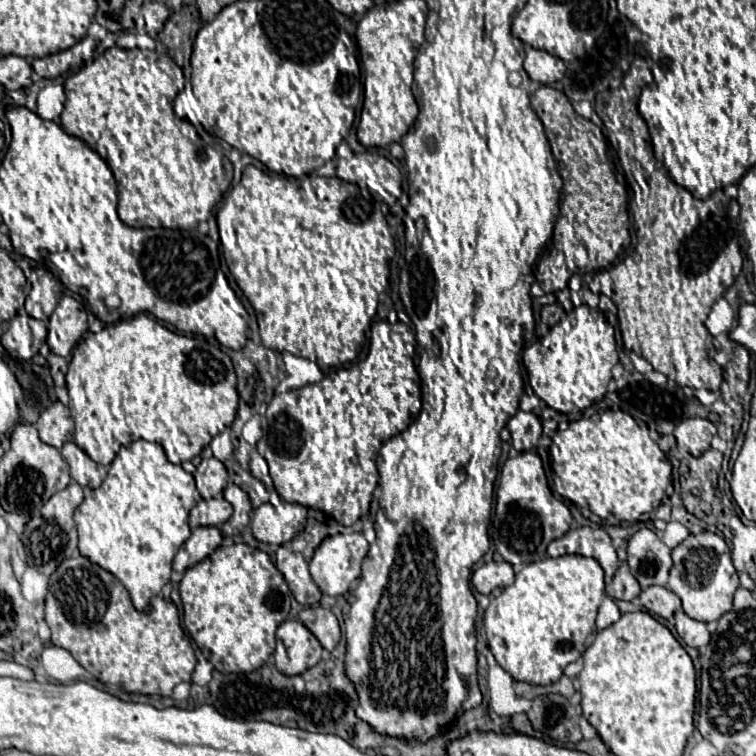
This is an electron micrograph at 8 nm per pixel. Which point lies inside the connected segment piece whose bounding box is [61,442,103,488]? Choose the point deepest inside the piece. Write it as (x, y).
(84, 471)

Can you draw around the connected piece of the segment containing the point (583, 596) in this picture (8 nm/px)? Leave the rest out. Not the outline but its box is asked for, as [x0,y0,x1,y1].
[483,554,605,686]

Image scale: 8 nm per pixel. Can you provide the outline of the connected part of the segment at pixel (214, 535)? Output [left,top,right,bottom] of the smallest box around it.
[173,526,223,572]

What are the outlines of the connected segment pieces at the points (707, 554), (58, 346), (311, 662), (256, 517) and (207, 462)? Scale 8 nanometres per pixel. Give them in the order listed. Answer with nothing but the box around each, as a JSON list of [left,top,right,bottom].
[[667,532,739,622],[47,296,87,356],[275,620,323,676],[251,501,307,544],[193,457,227,499]]

